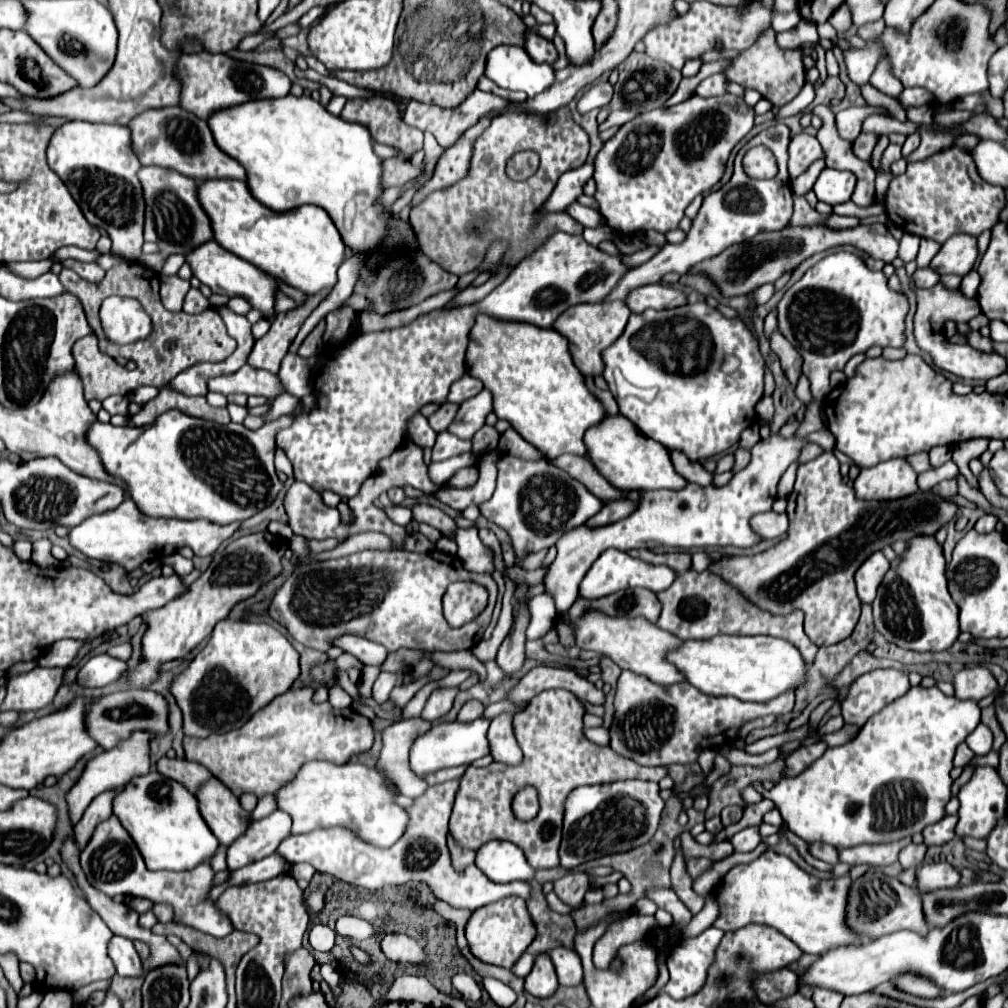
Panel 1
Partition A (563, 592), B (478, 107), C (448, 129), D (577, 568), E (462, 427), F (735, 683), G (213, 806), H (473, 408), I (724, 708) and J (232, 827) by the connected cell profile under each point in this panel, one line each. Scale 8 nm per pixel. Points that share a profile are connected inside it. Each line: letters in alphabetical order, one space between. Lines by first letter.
A D
B C
E H
F
G J
I

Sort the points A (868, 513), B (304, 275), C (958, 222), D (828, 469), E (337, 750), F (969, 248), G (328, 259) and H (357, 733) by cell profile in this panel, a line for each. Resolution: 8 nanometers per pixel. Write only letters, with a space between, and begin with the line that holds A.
A D
B G
C
E H
F

